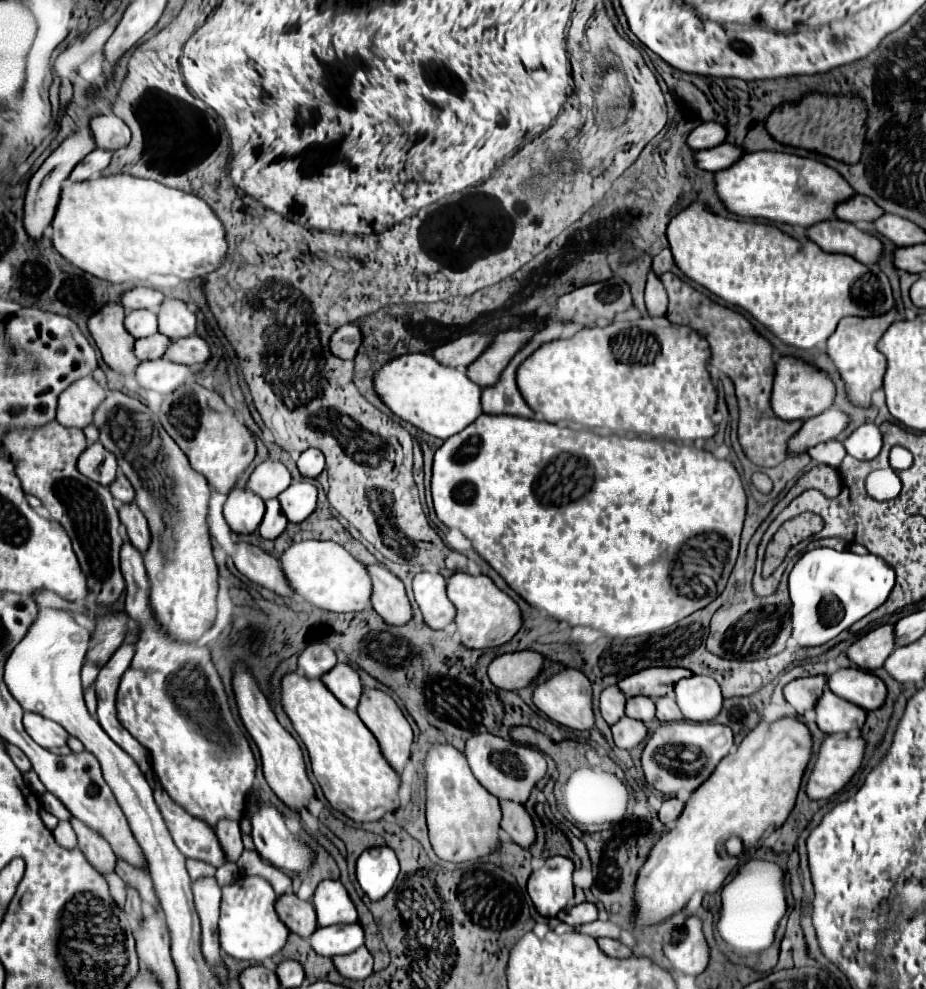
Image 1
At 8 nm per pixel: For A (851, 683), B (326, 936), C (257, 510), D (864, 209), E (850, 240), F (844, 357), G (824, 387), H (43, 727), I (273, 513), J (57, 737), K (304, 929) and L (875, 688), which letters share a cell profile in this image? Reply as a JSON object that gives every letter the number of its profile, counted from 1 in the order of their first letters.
{"A":1,"B":2,"C":3,"D":4,"E":5,"F":6,"G":7,"H":8,"I":9,"J":8,"K":10,"L":1}

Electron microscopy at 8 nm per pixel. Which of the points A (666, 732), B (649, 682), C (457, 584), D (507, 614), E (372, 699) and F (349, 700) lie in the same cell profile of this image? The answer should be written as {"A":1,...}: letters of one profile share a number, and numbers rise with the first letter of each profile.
{"A":1,"B":2,"C":3,"D":3,"E":4,"F":5}

